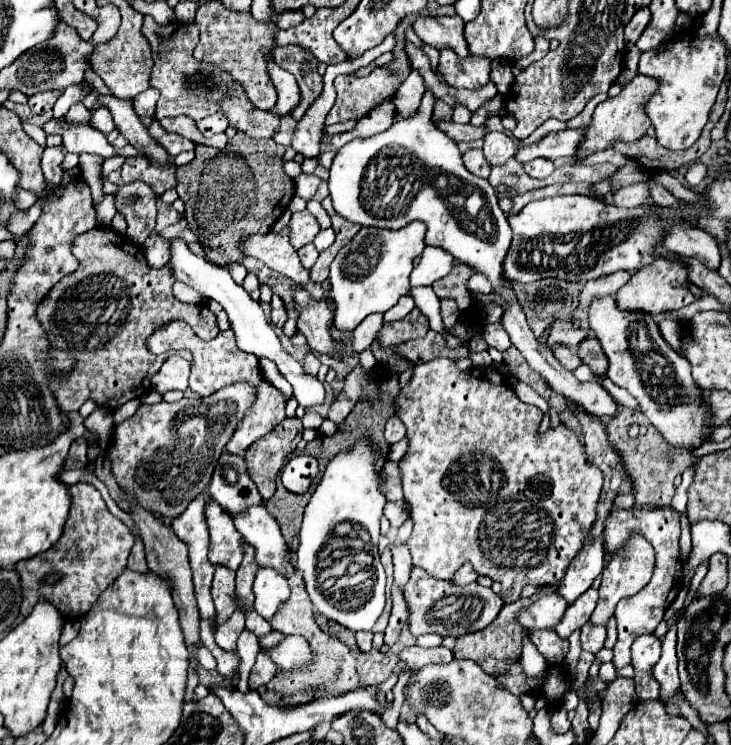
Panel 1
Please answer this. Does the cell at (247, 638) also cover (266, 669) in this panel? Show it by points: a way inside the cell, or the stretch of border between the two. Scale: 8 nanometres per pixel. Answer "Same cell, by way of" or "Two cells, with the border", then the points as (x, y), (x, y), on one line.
Two cells, with the border (252, 689), (249, 687), (249, 677), (251, 676), (251, 671), (253, 670), (255, 661), (257, 660), (257, 655), (260, 652)

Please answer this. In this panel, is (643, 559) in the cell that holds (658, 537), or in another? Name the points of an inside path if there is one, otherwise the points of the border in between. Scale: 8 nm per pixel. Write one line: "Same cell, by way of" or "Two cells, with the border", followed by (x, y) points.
Two cells, with the border (637, 534), (642, 535), (654, 549), (656, 563), (651, 578)

